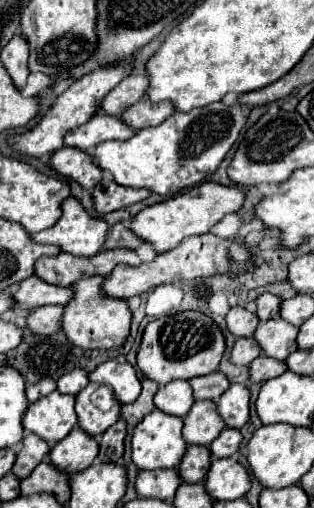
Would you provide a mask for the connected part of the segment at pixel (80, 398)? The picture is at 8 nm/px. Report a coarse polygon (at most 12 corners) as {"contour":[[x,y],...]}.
{"contour":[[98,386],[76,396],[78,426],[100,438],[120,418],[120,404],[102,412],[90,402]]}

